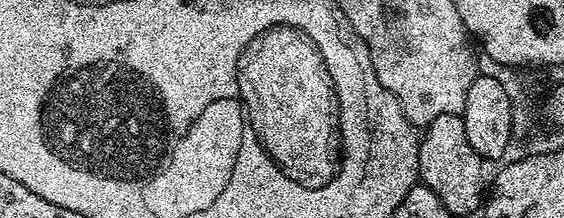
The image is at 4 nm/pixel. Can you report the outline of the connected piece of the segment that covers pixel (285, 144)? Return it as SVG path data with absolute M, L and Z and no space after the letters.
M275 25L257 35L257 40L267 41L267 37L287 37L287 61L299 61L299 65L251 65L251 57L242 54L237 67L237 87L239 100L243 102L243 114L265 147L269 163L277 159L275 167L283 180L290 180L306 192L329 191L341 175L345 151L345 139L339 126L339 100L329 67L325 65L321 51L317 51L315 44L300 29Z

